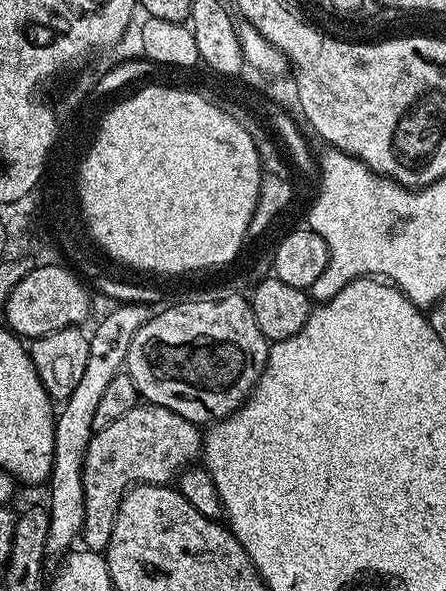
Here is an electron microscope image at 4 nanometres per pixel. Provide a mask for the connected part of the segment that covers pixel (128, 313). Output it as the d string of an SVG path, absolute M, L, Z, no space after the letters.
M119 304L100 320L95 331L88 337L88 359L85 372L78 381L77 388L66 401L58 407L53 436L53 464L49 482L51 481L51 504L47 549L53 555L62 555L76 545L83 533L85 520L85 488L83 487L83 465L85 452L95 433L93 416L97 412L97 404L105 388L109 388L109 380L117 376L126 367L129 344L133 336L151 319L152 311L146 305Z

